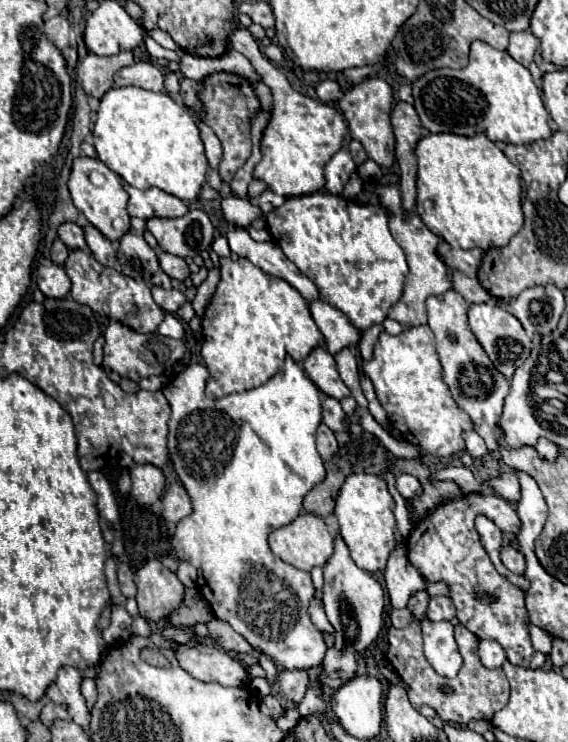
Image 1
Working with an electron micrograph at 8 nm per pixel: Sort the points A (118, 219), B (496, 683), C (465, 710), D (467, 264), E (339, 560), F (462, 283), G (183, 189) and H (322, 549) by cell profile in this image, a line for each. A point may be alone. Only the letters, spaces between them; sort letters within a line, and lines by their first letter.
A
B C
D
E
F
G
H

